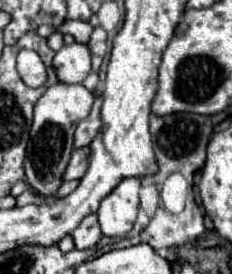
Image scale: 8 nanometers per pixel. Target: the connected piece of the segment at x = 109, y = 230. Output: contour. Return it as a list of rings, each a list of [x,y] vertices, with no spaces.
[[[137,177],[123,179],[103,201],[97,211],[101,231],[105,237],[123,237],[131,231],[139,211],[139,187]]]

